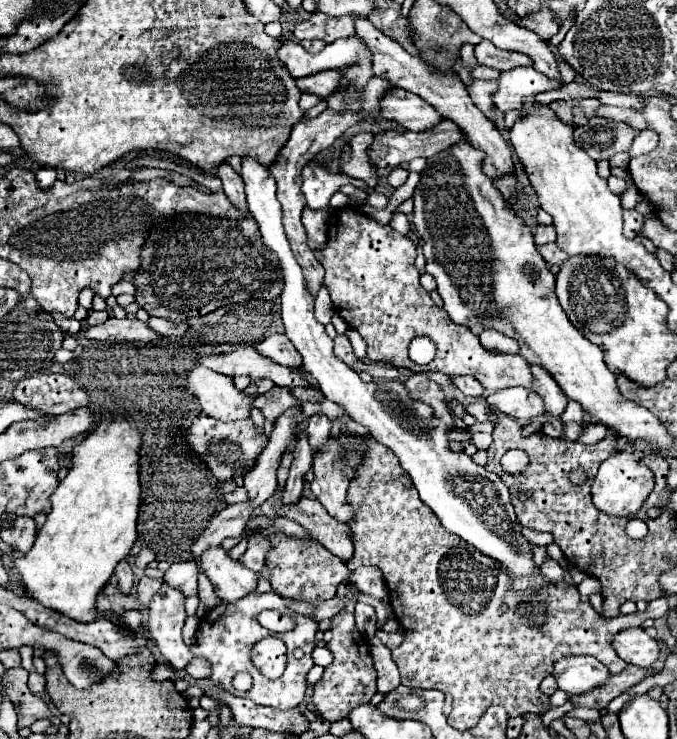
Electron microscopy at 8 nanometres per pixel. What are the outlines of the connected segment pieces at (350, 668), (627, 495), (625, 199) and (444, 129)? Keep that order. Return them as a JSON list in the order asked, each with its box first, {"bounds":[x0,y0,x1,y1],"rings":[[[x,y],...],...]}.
[{"bounds":[312,582,376,722],"rings":[[[342,582],[336,590],[336,598],[344,602],[344,610],[332,616],[332,632],[330,632],[332,638],[326,642],[326,648],[334,654],[334,660],[330,666],[326,666],[324,676],[316,682],[312,694],[312,704],[316,706],[318,714],[328,722],[348,718],[352,708],[360,704],[368,704],[372,694],[376,692],[376,670],[372,666],[368,640],[358,632],[354,624],[354,606],[358,602],[358,594],[360,590],[354,584],[346,584],[346,582]]]},{"bounds":[592,440,654,518],"rings":[[[644,440],[636,442],[636,449],[632,450],[632,444],[626,442],[626,446],[620,446],[622,452],[612,454],[608,460],[604,460],[598,468],[598,474],[592,482],[592,502],[600,512],[606,512],[610,516],[626,516],[632,518],[642,508],[644,500],[652,492],[652,472],[648,468],[640,468],[640,458],[654,453],[652,448]]]},{"bounds":[620,184,640,210],"rings":[[[628,184],[626,190],[624,190],[624,194],[620,194],[620,200],[622,200],[622,208],[624,210],[632,210],[640,202],[640,192],[632,184]]]},{"bounds":[370,120,464,168],"rings":[[[442,120],[430,132],[396,132],[388,130],[376,134],[374,144],[370,146],[370,158],[378,168],[398,168],[404,162],[410,162],[418,156],[434,156],[456,146],[464,140],[464,132],[452,120]]]}]

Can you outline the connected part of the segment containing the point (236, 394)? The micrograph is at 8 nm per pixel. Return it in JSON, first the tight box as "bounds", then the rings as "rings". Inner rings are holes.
{"bounds":[182,366,252,420],"rings":[[[194,366],[190,368],[186,374],[182,374],[184,378],[184,386],[182,390],[196,396],[200,400],[200,406],[202,406],[202,412],[212,416],[212,418],[218,418],[218,420],[240,420],[240,418],[248,418],[250,416],[250,408],[252,408],[252,402],[250,398],[236,390],[234,384],[232,384],[232,378],[230,376],[224,376],[224,374],[218,374],[214,370],[208,370],[204,366]]]}

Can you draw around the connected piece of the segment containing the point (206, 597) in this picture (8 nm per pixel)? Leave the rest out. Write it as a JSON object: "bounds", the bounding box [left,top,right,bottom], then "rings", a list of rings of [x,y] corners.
{"bounds":[198,574,220,604],"rings":[[[200,574],[200,578],[198,578],[198,596],[200,596],[200,602],[204,602],[204,604],[220,604],[218,594],[214,592],[210,580],[204,574]]]}

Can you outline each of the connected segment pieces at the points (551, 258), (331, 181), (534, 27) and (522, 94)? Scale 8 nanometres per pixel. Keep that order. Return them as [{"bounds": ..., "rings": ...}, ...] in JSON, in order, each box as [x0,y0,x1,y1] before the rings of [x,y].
[{"bounds":[538,242,570,266],"rings":[[[550,242],[550,244],[542,246],[542,248],[538,248],[538,252],[542,254],[542,258],[544,258],[546,262],[556,264],[556,266],[562,266],[562,264],[570,258],[570,256],[568,256],[566,252],[562,252],[562,248],[558,248],[554,242]]]},{"bounds":[302,164,356,212],"rings":[[[306,164],[302,170],[302,192],[306,196],[306,206],[314,212],[324,210],[332,194],[344,184],[356,184],[354,178],[346,174],[332,174],[318,164]]]},{"bounds":[516,8,560,40],"rings":[[[542,8],[542,10],[538,10],[538,12],[526,16],[526,18],[520,18],[516,24],[526,26],[528,30],[536,32],[542,40],[550,40],[550,38],[560,30],[556,18],[554,18],[552,12],[546,10],[546,8]]]},{"bounds":[494,68,562,112],"rings":[[[514,68],[510,72],[504,72],[498,78],[498,92],[494,94],[494,106],[502,112],[520,108],[524,104],[524,98],[532,98],[540,92],[562,88],[562,80],[550,80],[548,76],[542,76],[542,72],[536,72],[534,68]]]}]

